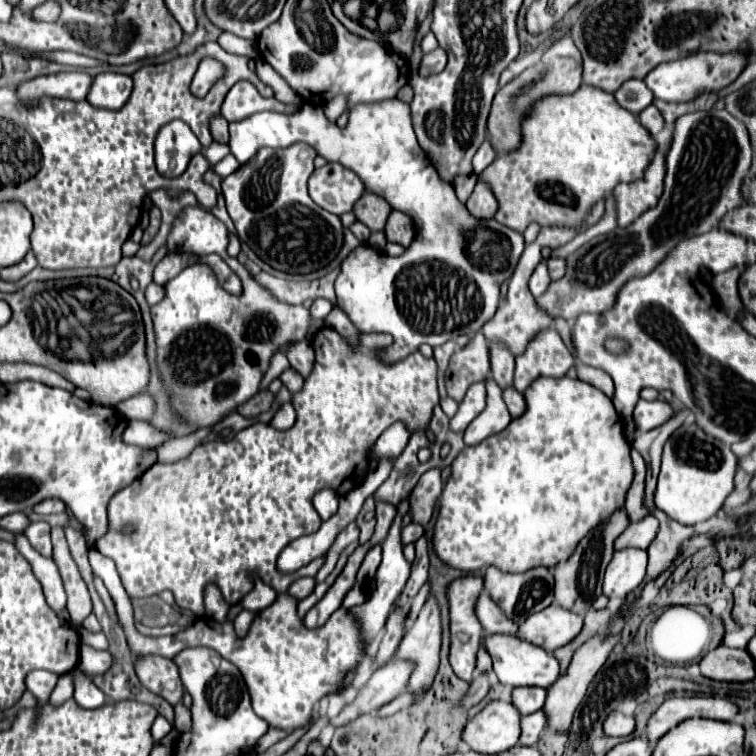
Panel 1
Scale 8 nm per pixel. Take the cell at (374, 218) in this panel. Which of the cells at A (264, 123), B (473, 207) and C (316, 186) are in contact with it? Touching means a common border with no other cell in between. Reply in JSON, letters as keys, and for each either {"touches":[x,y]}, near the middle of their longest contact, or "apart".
{"A":{"touches":[381,197]},"B":"apart","C":{"touches":[357,200]}}

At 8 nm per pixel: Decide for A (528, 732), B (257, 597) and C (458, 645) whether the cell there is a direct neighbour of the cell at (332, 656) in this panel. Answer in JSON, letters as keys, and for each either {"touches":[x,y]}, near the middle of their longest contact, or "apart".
{"A":"apart","B":{"touches":[268,605]},"C":"apart"}

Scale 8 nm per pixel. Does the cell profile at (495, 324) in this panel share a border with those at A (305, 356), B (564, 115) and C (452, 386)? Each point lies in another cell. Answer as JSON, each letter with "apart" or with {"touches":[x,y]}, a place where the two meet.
{"A":"apart","B":{"touches":[560,226]},"C":{"touches":[485,336]}}

